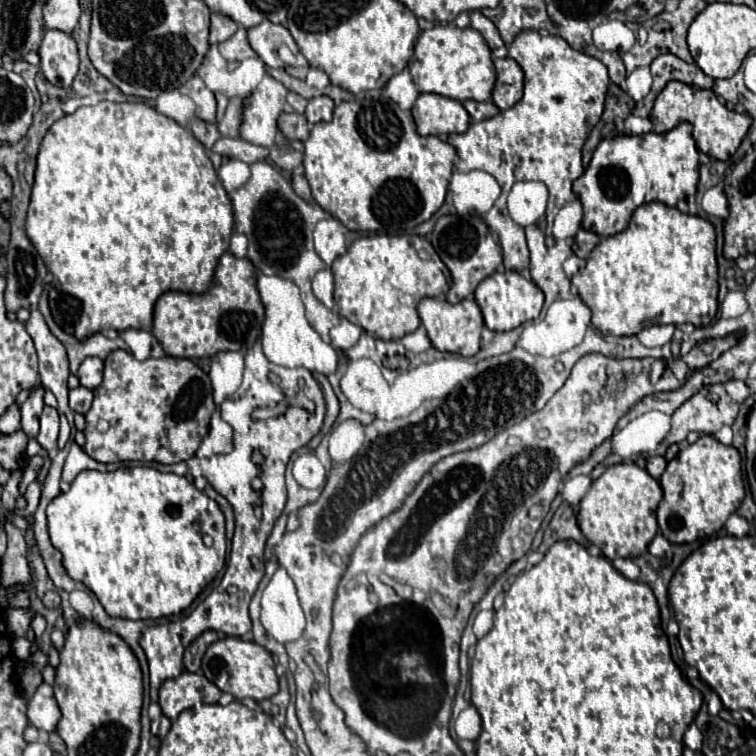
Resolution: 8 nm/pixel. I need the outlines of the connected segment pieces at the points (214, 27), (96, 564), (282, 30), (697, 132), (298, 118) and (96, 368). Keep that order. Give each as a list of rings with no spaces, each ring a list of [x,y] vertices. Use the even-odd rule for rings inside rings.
[[[212,13],[212,25],[210,25],[210,43],[222,43],[226,41],[230,35],[234,35],[234,31],[238,29],[238,25],[220,13]]]
[[[134,467],[134,469],[118,469],[118,471],[82,471],[74,483],[70,485],[70,491],[60,493],[46,509],[48,515],[48,529],[50,529],[50,539],[52,545],[64,555],[64,567],[68,575],[76,581],[82,581],[86,587],[90,587],[100,603],[104,605],[106,613],[112,617],[124,617],[124,619],[158,619],[158,617],[170,617],[178,615],[190,603],[202,593],[202,589],[216,577],[216,573],[222,569],[224,559],[226,559],[226,531],[224,531],[224,515],[218,509],[216,503],[212,503],[210,497],[206,497],[202,491],[198,491],[186,477],[174,475],[174,473],[160,473],[150,467]],[[210,533],[214,537],[214,545],[206,547],[202,543],[202,535]]]
[[[262,21],[256,27],[248,29],[248,41],[250,47],[258,53],[258,57],[268,67],[282,67],[282,61],[278,57],[278,47],[286,43],[294,53],[298,53],[298,45],[292,39],[290,31],[284,25],[276,25],[272,21]]]
[[[670,81],[670,85],[666,85],[662,89],[662,93],[656,97],[654,101],[654,109],[650,113],[650,119],[654,123],[654,131],[656,133],[666,133],[670,129],[674,129],[678,123],[688,121],[694,127],[694,139],[696,145],[702,153],[726,161],[730,159],[736,149],[740,147],[742,139],[746,137],[752,119],[750,115],[740,115],[736,111],[726,109],[712,91],[706,89],[692,89],[690,85],[682,85],[680,81]]]
[[[282,113],[278,119],[278,129],[290,139],[290,141],[306,141],[310,133],[310,125],[304,115],[300,113]]]
[[[88,357],[80,369],[78,369],[78,377],[80,377],[80,385],[88,387],[88,389],[96,389],[102,381],[102,371],[104,371],[104,363],[98,357]]]

